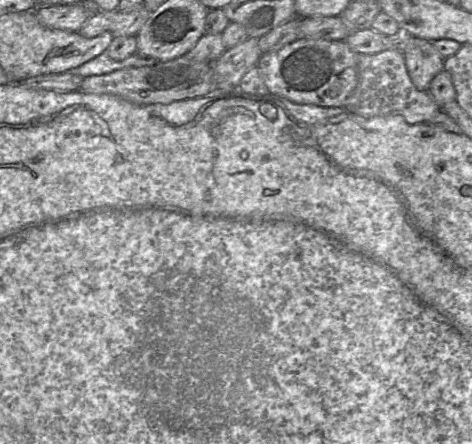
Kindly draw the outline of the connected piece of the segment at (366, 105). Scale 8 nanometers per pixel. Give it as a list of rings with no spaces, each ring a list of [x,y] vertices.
[[[394,46],[377,54],[358,57],[358,83],[354,91],[344,101],[343,108],[363,117],[401,115],[409,124],[429,122],[440,110],[427,91],[420,91],[408,75],[403,53]]]

